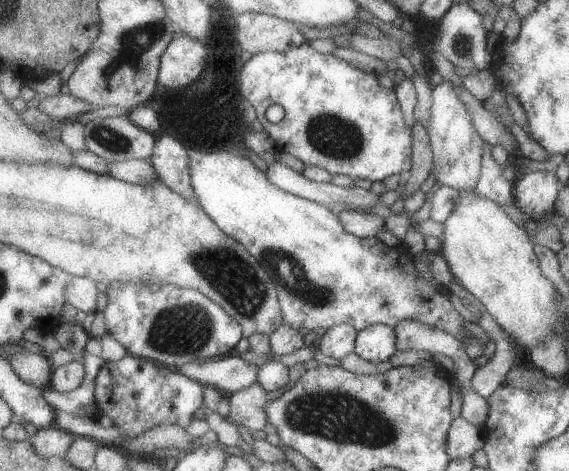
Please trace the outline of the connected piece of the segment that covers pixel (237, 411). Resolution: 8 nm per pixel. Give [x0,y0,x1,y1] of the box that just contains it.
[225,382,268,432]

